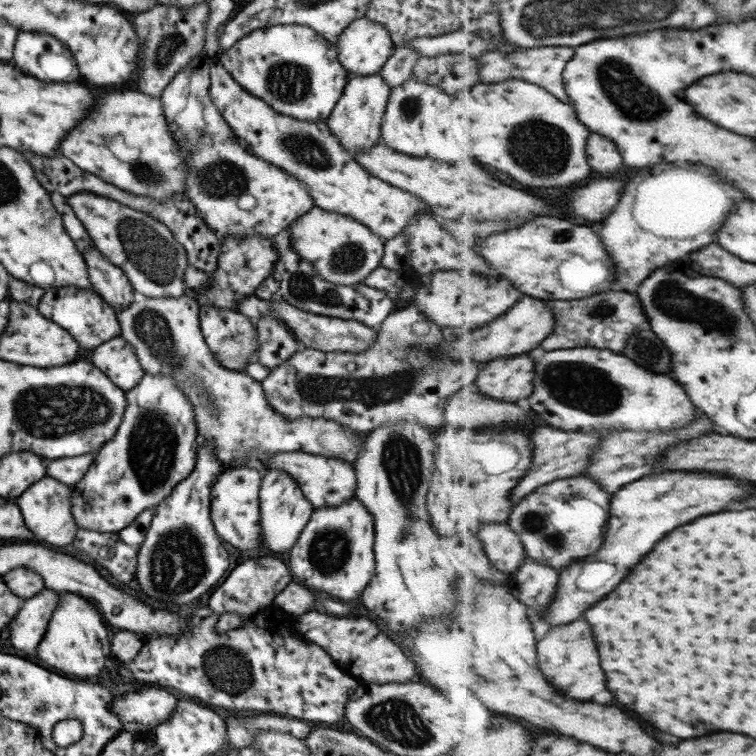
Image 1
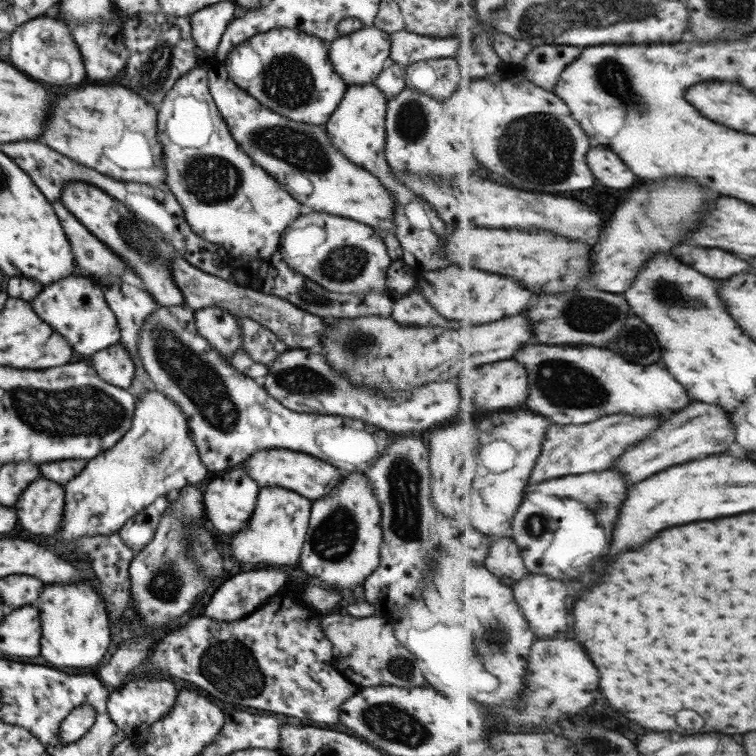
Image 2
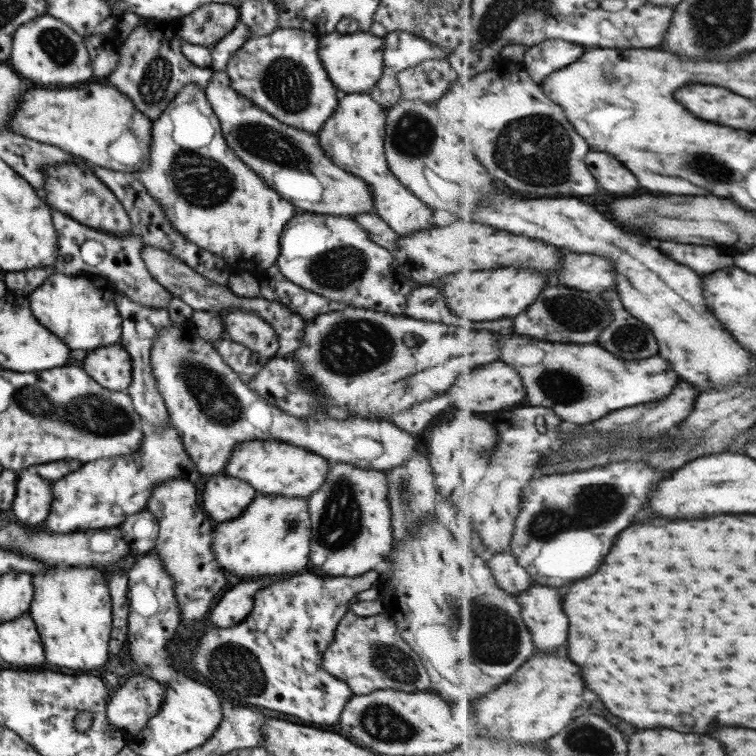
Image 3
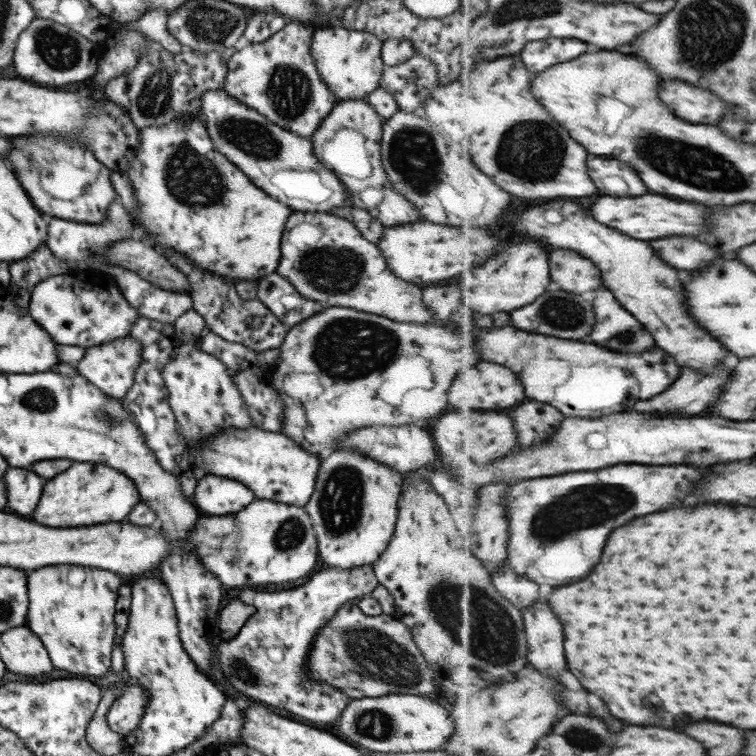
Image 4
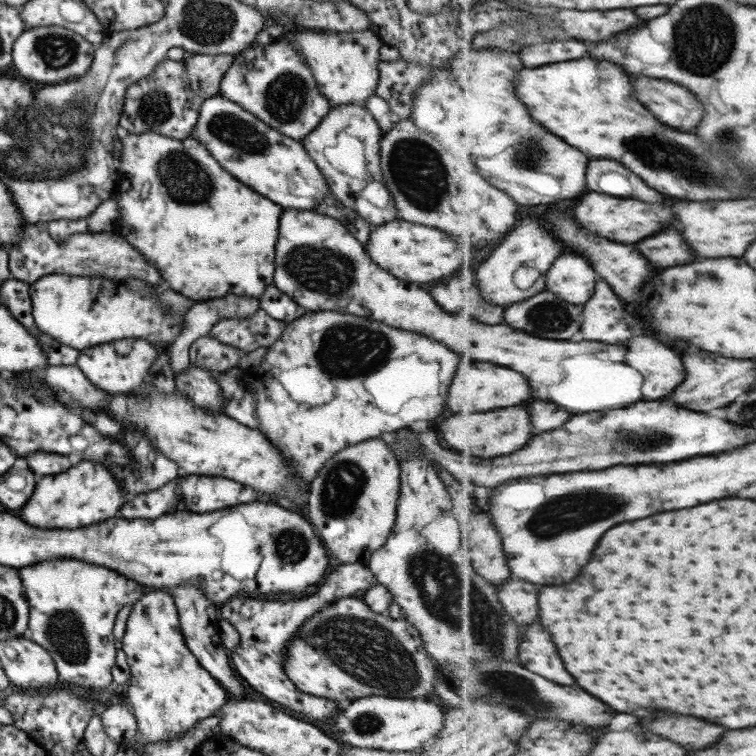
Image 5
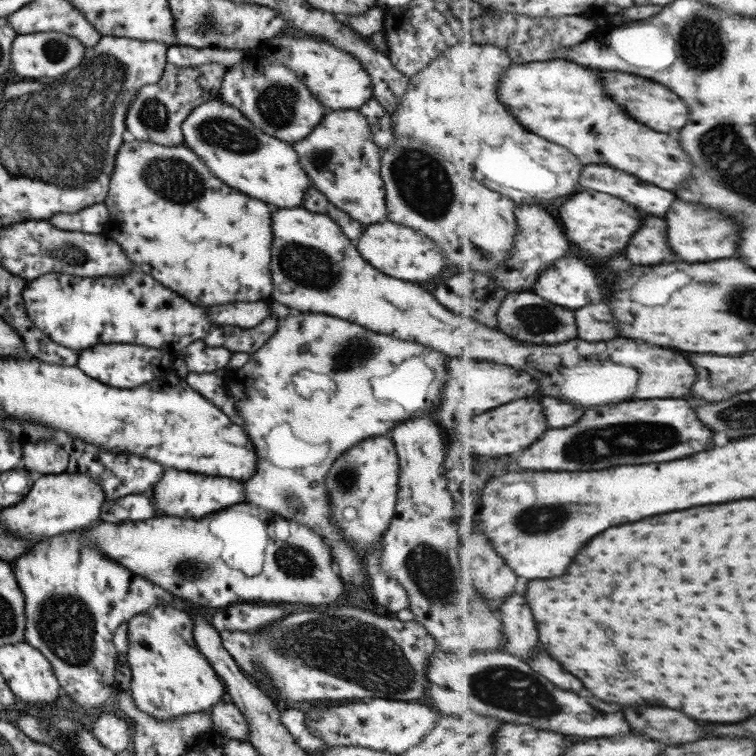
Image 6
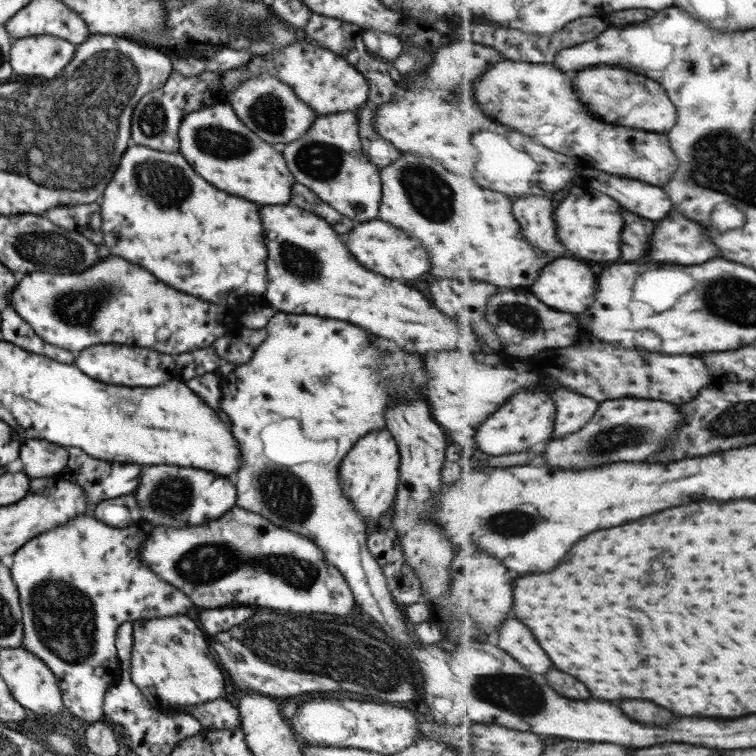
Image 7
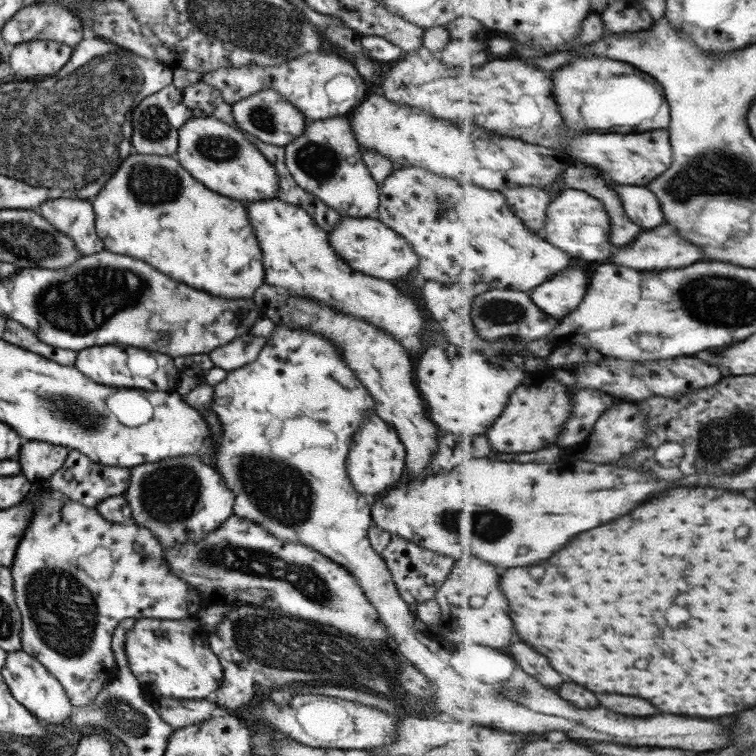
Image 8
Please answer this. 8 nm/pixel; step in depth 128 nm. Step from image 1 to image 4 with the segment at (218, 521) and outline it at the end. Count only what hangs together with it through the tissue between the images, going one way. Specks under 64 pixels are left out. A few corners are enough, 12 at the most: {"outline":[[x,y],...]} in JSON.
{"outline":[[219,476],[197,477],[191,494],[203,515],[245,508],[254,494]]}

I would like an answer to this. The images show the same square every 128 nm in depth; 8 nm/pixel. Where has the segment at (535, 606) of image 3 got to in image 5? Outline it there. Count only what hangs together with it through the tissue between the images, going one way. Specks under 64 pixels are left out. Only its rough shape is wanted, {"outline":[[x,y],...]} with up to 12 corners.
{"outline":[[541,622],[520,644],[520,662],[557,684],[573,684]]}

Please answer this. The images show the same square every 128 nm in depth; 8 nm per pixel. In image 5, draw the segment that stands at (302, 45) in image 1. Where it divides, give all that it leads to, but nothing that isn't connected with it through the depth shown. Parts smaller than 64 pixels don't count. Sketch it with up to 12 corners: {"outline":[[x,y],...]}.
{"outline":[[281,34],[234,54],[218,94],[301,141],[330,106]]}

